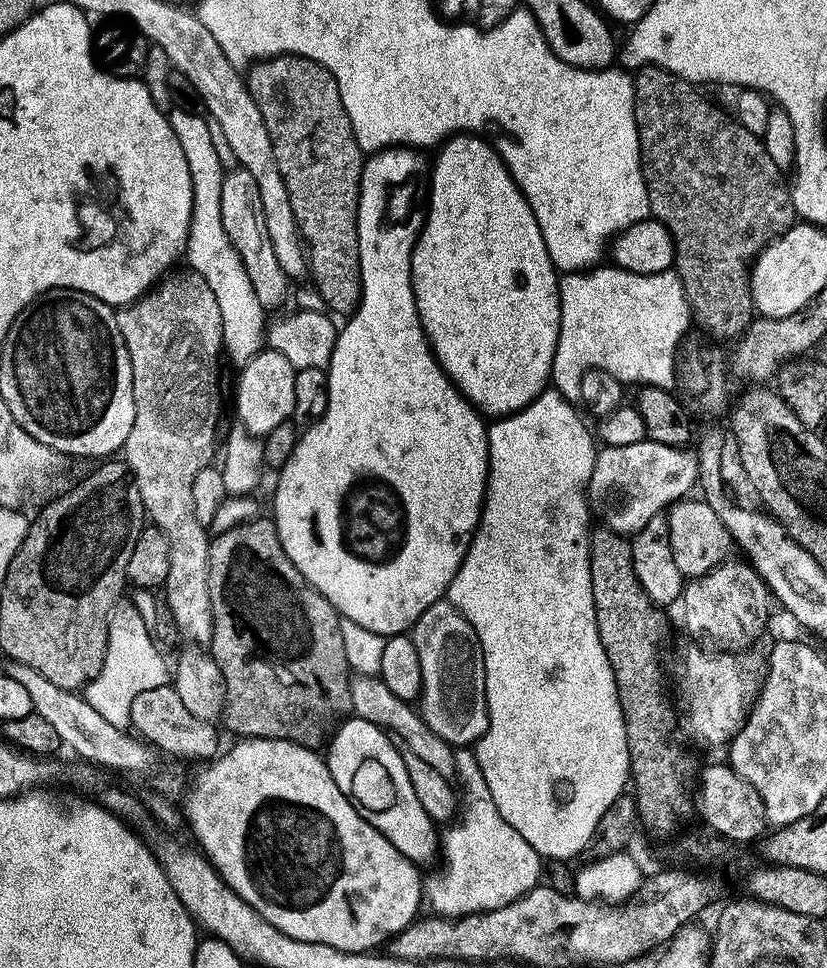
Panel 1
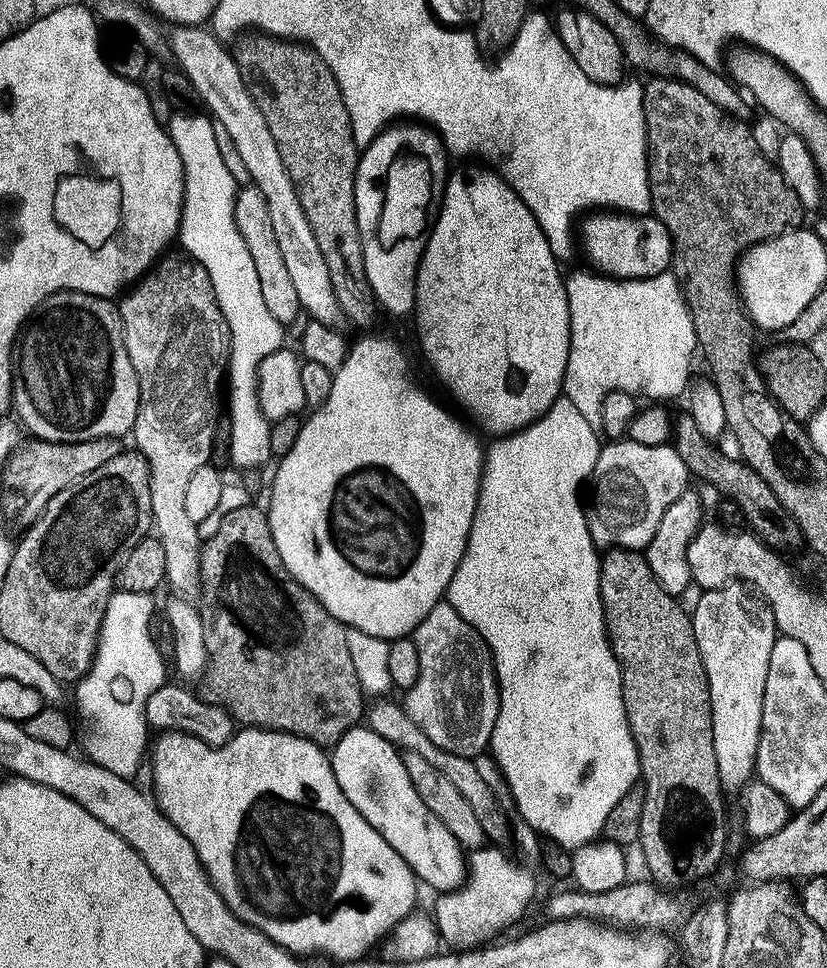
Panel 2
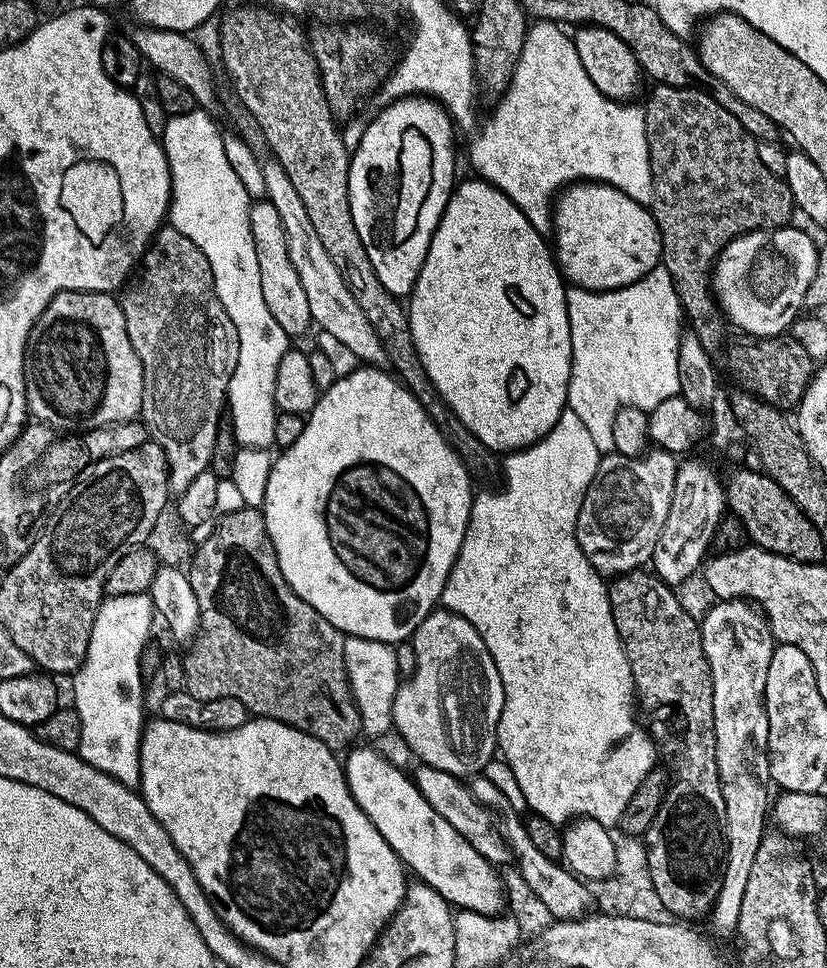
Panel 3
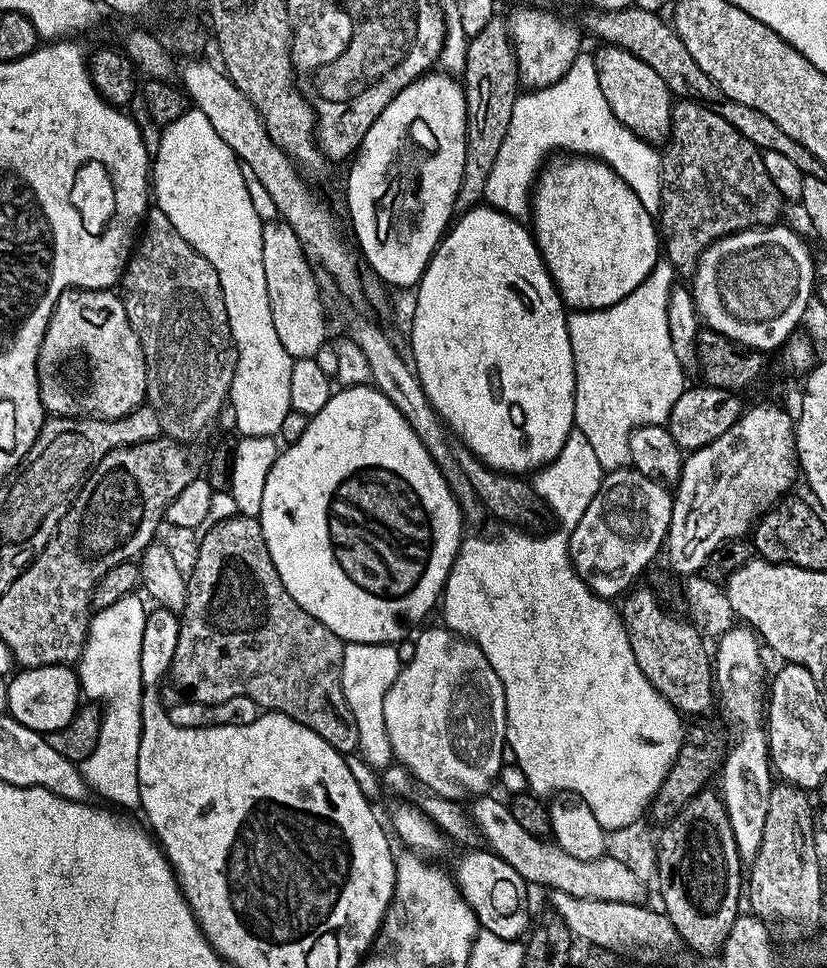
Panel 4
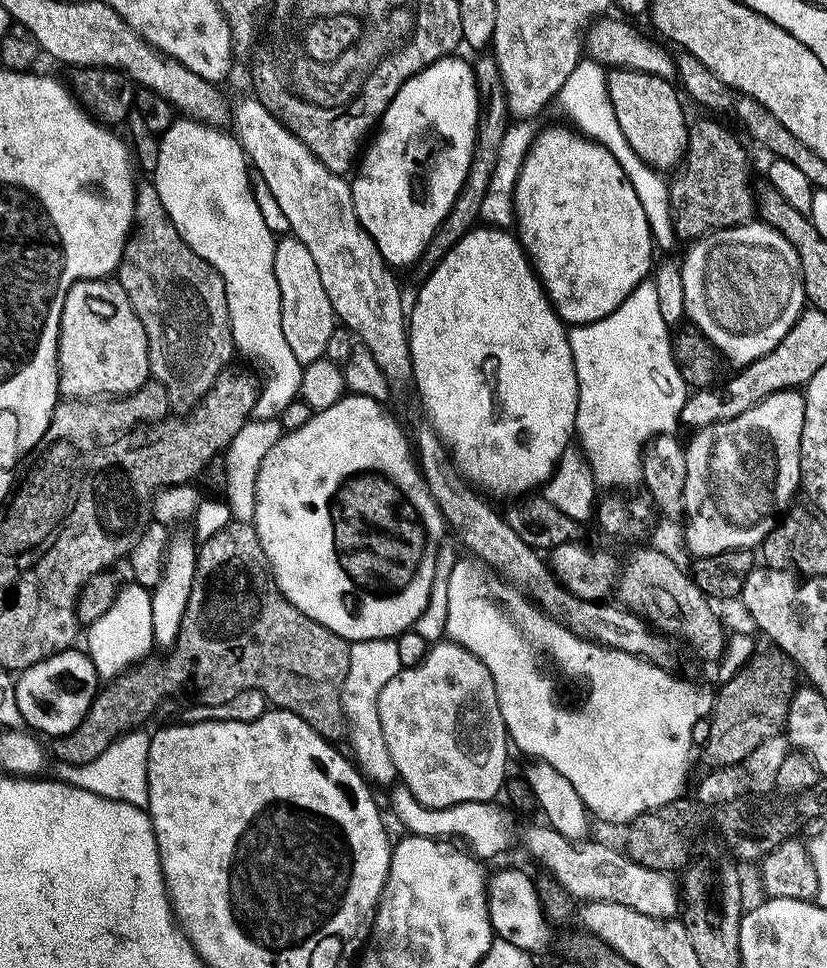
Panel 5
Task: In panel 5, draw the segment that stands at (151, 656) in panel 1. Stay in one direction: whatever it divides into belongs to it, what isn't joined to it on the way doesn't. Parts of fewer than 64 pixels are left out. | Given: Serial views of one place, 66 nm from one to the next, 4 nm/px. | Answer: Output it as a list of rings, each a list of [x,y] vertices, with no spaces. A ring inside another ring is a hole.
[[[137,582],[125,583],[114,598],[113,605],[106,611],[106,614],[94,621],[93,624],[87,625],[88,645],[86,651],[92,664],[96,668],[97,677],[115,678],[122,672],[127,672],[129,668],[136,666],[145,659],[144,656],[148,651],[154,648],[151,632],[151,596],[149,589]],[[129,730],[118,737],[112,744],[98,754],[94,762],[85,764],[55,765],[55,775],[59,779],[72,784],[75,788],[90,790],[90,794],[98,794],[102,798],[110,798],[118,802],[126,802],[130,806],[148,807],[148,741],[149,733],[144,730]]]

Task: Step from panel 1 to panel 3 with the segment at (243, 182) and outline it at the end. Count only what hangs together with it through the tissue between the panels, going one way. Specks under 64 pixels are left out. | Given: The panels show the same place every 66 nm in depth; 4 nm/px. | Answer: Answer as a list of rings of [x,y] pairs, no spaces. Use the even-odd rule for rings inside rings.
[[[260,198],[252,204],[250,230],[254,234],[254,248],[258,250],[258,274],[261,275],[263,300],[285,334],[289,338],[296,338],[308,327],[311,329],[314,323],[306,293],[302,288],[301,279],[298,278],[298,270],[294,270],[294,262],[290,262],[286,230],[282,226],[278,210],[274,210],[268,199]]]

